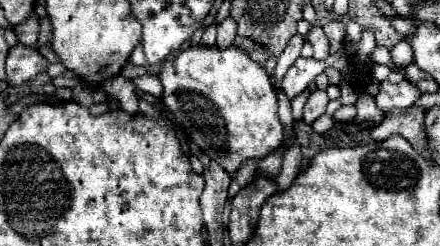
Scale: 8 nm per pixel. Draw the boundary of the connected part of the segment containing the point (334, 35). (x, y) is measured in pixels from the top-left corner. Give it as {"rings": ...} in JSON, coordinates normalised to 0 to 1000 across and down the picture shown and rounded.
{"rings":[[[750,81],[750,89],[736,106],[736,130],[741,130],[745,163],[755,171],[755,211],[768,211],[773,187],[782,179],[777,163],[786,154],[786,106],[782,106],[782,89],[773,89],[773,81]]]}

